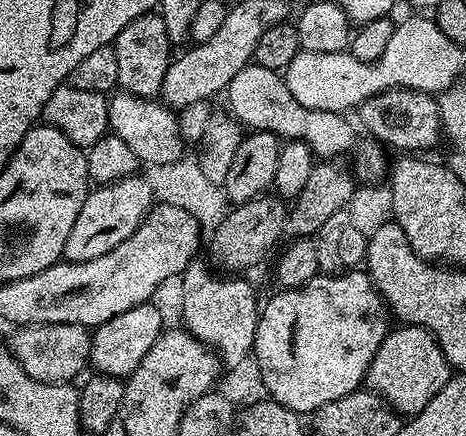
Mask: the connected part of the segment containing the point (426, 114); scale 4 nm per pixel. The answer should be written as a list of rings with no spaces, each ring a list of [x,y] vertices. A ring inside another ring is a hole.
[[[396,87],[390,91],[380,92],[361,104],[358,108],[358,114],[360,114],[361,123],[359,123],[359,126],[361,128],[364,126],[377,139],[373,140],[385,148],[397,147],[400,153],[428,153],[431,147],[436,147],[439,143],[442,143],[439,102],[431,94],[425,94],[423,91],[413,91],[404,87]]]

